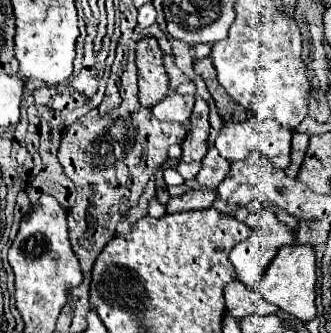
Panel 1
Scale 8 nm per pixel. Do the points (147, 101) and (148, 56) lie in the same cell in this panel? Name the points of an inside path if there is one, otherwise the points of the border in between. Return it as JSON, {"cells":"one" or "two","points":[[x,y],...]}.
{"cells":"one","points":[[153,86],[145,74]]}

